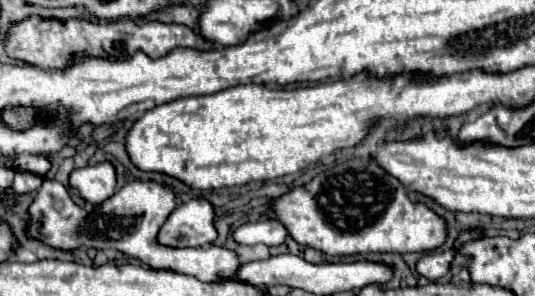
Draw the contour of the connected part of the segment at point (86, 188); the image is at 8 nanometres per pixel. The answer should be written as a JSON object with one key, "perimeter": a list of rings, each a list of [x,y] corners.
{"perimeter":[[[109,162],[77,168],[69,176],[69,186],[93,206],[101,206],[105,198],[115,194],[115,168]]]}

